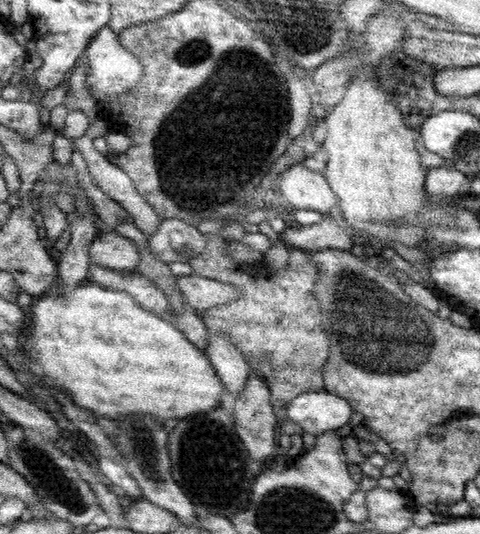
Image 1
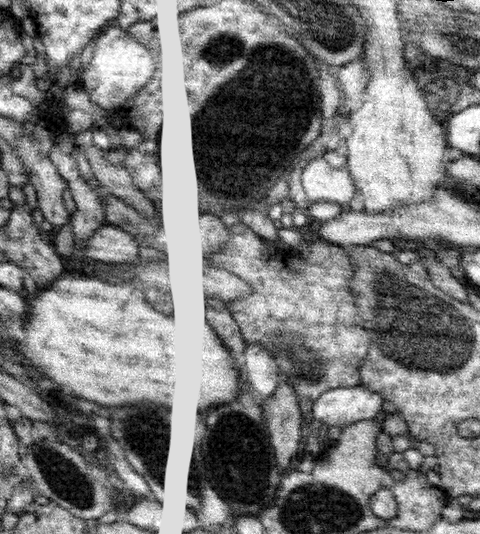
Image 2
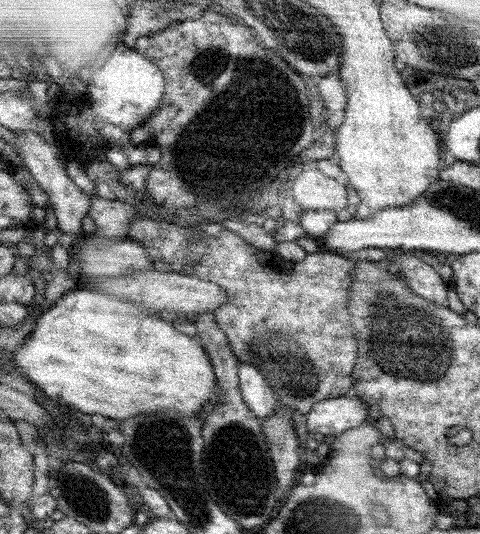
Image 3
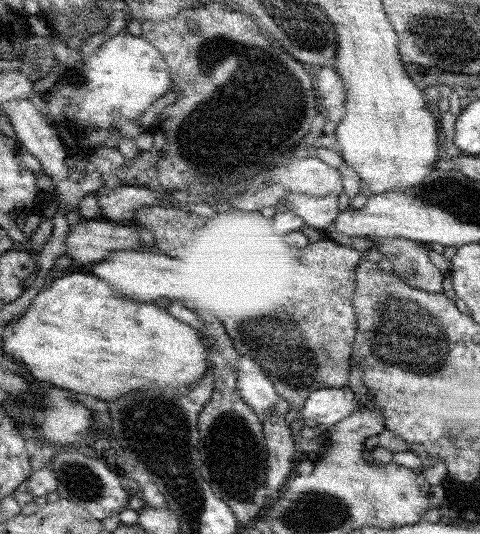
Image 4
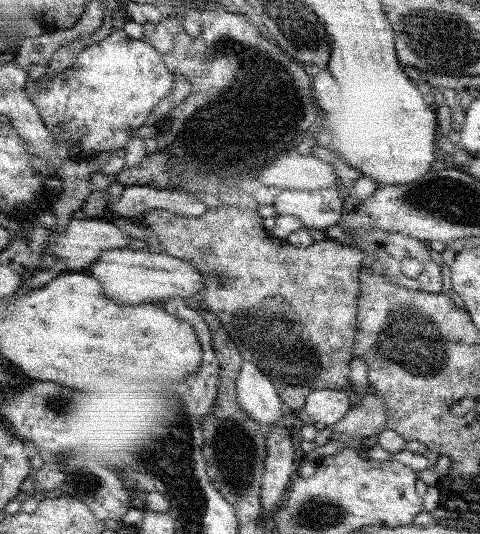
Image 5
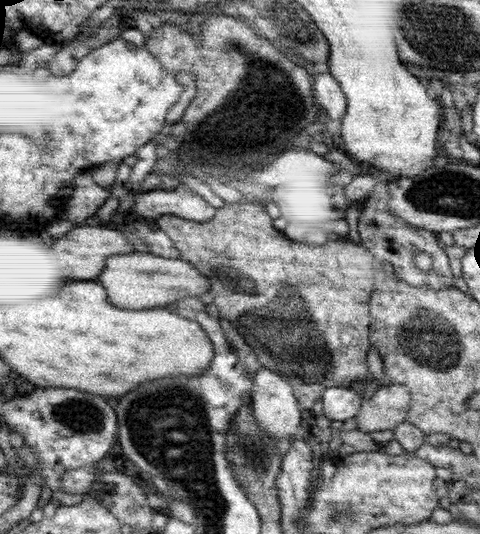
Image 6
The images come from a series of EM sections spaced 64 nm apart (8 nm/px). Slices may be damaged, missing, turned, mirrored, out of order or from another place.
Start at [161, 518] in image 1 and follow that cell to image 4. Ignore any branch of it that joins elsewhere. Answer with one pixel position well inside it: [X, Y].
[163, 524]

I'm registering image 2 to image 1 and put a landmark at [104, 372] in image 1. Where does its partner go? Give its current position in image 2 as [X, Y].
[113, 367]

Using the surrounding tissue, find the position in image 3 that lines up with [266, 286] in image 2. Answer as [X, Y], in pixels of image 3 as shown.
[257, 298]

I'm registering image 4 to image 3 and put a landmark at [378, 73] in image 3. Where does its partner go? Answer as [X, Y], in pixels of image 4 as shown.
[381, 64]

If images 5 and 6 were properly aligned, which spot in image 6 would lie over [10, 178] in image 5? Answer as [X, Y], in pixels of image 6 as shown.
[18, 189]

